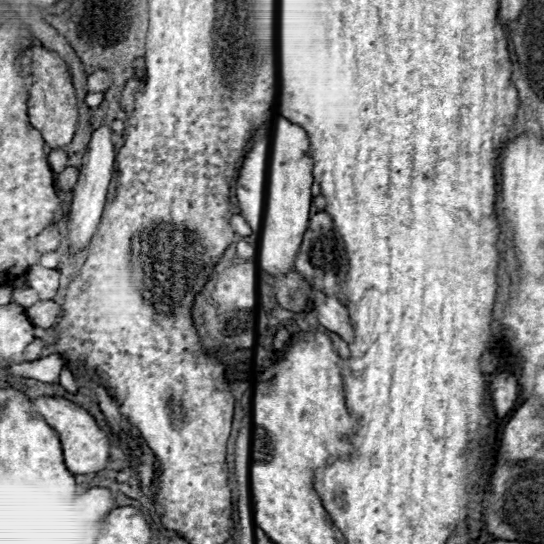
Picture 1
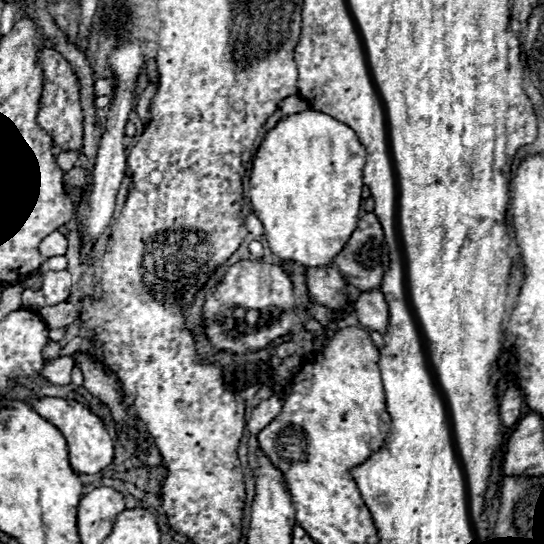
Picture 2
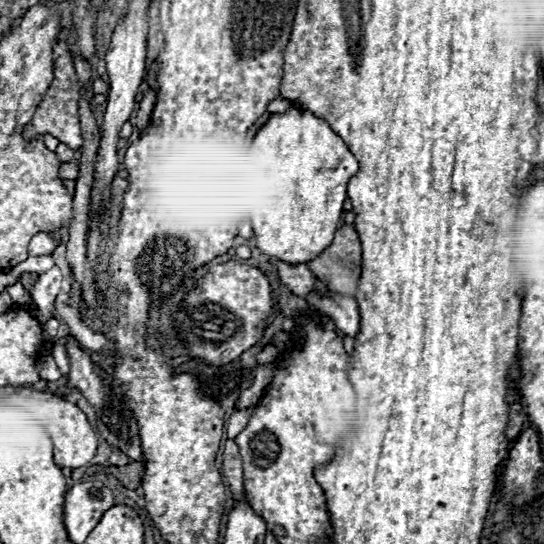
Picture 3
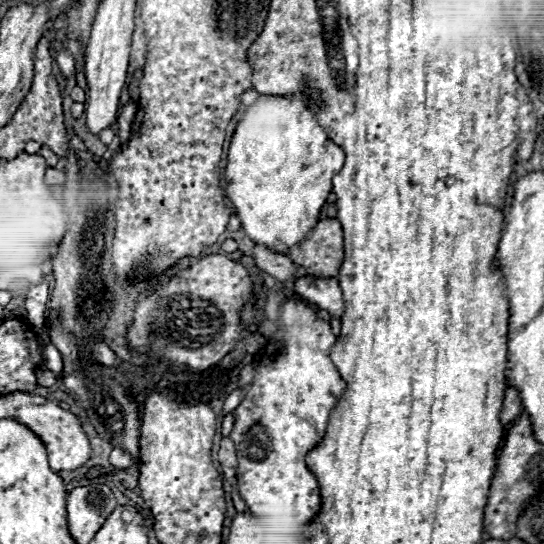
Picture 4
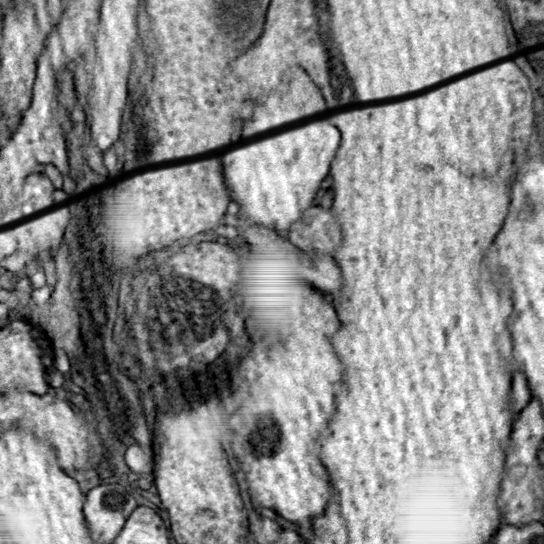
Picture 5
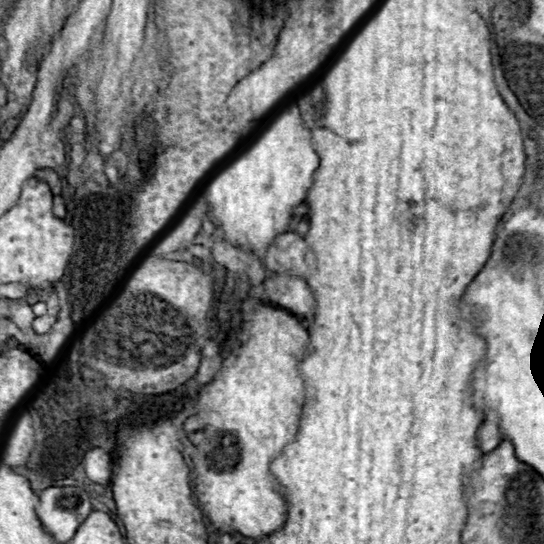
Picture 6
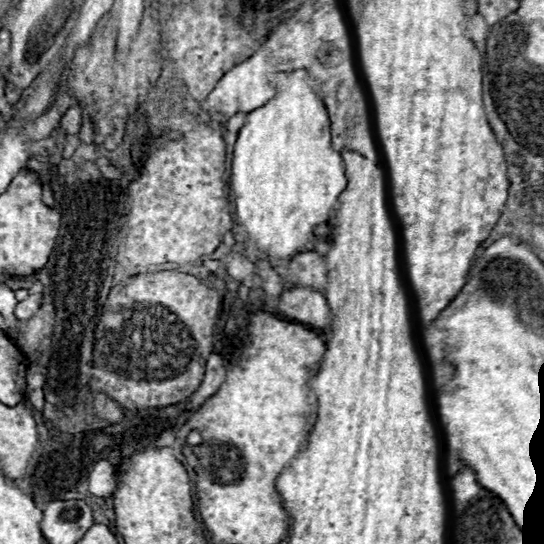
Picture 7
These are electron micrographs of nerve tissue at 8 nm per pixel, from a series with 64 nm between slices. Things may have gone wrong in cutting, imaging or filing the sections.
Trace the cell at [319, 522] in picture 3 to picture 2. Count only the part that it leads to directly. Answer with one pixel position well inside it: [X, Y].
[335, 418]

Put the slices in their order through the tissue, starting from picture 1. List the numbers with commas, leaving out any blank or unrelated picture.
1, 2, 3, 4, 5, 6, 7

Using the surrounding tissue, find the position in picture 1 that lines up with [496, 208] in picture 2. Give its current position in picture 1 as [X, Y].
[483, 201]

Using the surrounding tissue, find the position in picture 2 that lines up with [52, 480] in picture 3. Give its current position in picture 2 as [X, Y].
[68, 486]

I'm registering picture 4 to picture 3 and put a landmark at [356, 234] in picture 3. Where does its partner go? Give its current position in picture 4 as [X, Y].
[342, 225]

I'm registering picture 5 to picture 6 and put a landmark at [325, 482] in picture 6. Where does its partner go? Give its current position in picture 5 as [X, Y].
[363, 459]

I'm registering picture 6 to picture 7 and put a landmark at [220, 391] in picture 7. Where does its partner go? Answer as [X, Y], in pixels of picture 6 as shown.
[216, 379]

